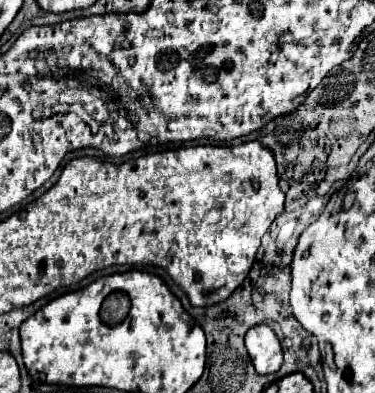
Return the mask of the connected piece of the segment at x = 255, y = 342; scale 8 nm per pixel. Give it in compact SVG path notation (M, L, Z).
M256 324L248 330L246 348L258 374L272 374L282 366L282 346L268 324Z

